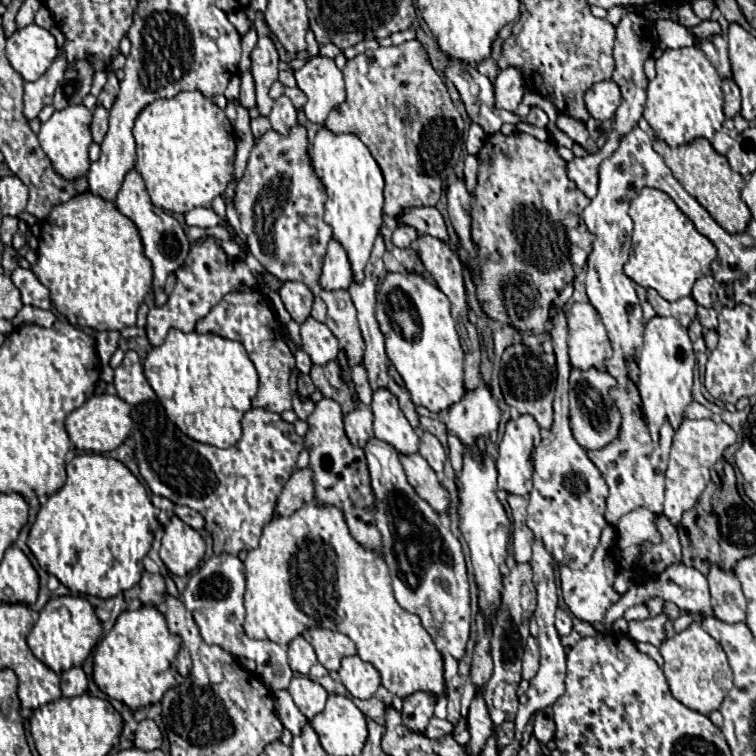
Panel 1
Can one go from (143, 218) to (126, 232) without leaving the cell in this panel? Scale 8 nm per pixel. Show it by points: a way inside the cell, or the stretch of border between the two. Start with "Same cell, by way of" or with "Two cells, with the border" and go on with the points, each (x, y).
Two cells, with the border (114, 203), (116, 208), (136, 225), (142, 239), (144, 254), (152, 263), (153, 290), (151, 293)

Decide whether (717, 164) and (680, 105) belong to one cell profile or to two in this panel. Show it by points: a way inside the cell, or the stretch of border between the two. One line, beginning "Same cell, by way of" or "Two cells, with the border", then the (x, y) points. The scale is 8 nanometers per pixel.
Two cells, with the border (655, 139), (665, 142), (670, 148), (678, 148), (678, 146), (690, 144), (690, 142), (694, 142), (698, 138), (705, 138), (711, 141)

